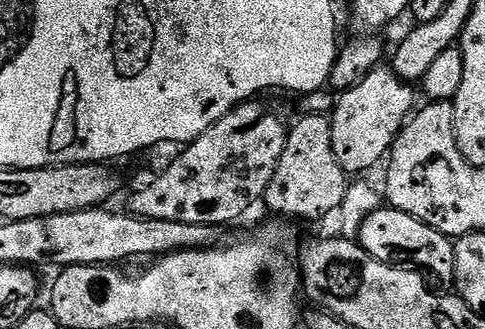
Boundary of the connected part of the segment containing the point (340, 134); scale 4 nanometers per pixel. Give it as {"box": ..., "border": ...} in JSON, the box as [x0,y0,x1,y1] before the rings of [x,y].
{"box":[329,67,414,175],"border":[[[378,67],[366,73],[358,85],[352,85],[336,98],[329,123],[331,147],[346,175],[365,174],[369,167],[392,150],[402,127],[414,112],[413,89],[414,86],[402,81],[392,68]]]}

